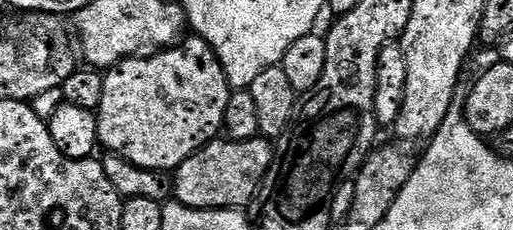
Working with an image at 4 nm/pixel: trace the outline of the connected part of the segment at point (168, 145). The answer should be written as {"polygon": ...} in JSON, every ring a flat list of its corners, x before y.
{"polygon":[[189,36,184,42,185,50,165,48,148,56,124,58,116,66,108,67,103,84,103,100,95,113,97,137,100,145,109,149,110,155,126,158,128,162,142,166,144,170,173,172,195,151,214,141,222,133,231,87,221,61,201,37]]}

